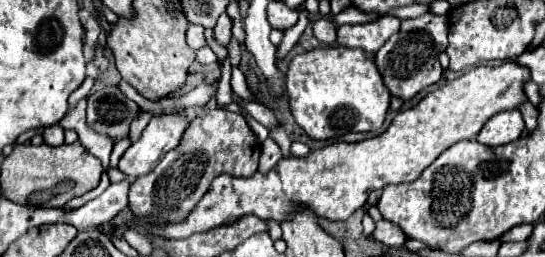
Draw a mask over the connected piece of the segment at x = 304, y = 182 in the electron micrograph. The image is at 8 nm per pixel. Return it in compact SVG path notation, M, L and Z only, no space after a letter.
M505 61L499 67L475 67L459 79L447 81L439 89L431 91L415 107L401 111L389 129L373 139L359 143L331 143L323 149L311 151L307 157L287 157L265 175L255 173L253 177L239 179L231 175L215 177L207 195L183 223L167 227L151 227L143 225L143 221L137 223L155 235L163 235L167 239L185 239L215 225L235 221L247 213L255 213L263 221L283 221L295 205L305 205L319 217L343 221L355 209L365 205L371 191L383 189L391 183L415 181L423 169L429 167L445 149L459 141L475 139L493 115L523 105L527 101L525 83L529 79L529 67L523 67L515 61Z

